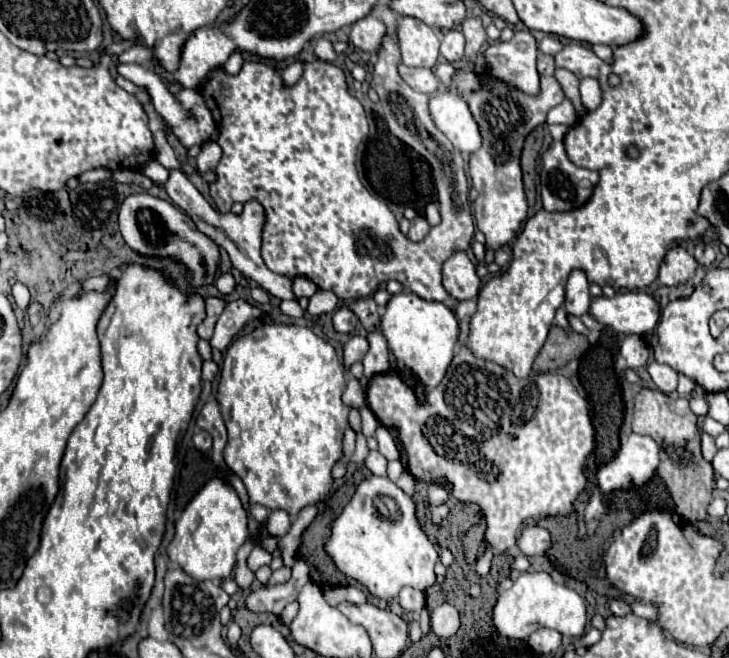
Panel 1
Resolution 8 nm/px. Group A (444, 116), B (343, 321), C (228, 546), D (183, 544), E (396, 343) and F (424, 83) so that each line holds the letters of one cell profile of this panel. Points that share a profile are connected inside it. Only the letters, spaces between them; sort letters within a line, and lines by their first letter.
A
B
C D
E
F

